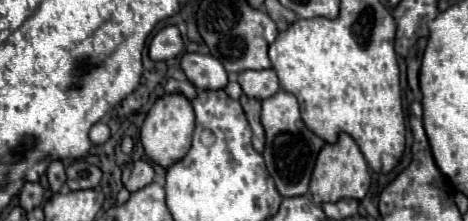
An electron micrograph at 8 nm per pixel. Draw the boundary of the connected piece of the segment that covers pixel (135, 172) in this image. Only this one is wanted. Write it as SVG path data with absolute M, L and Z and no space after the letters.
M136 160L130 162L124 170L122 170L122 184L126 186L128 192L136 192L144 186L148 186L154 180L154 168L150 162L146 160Z

